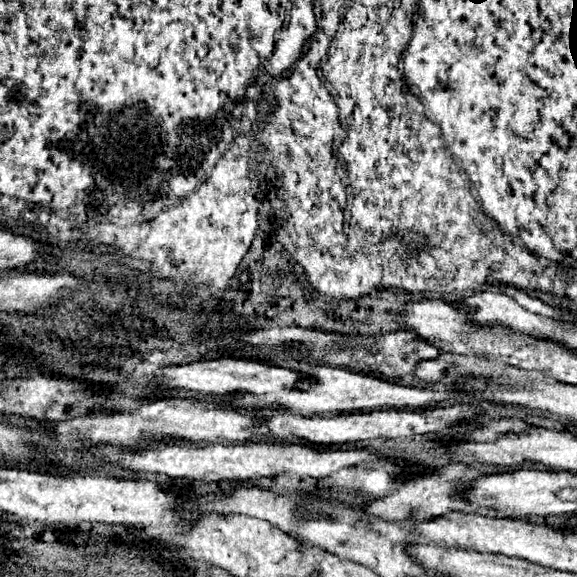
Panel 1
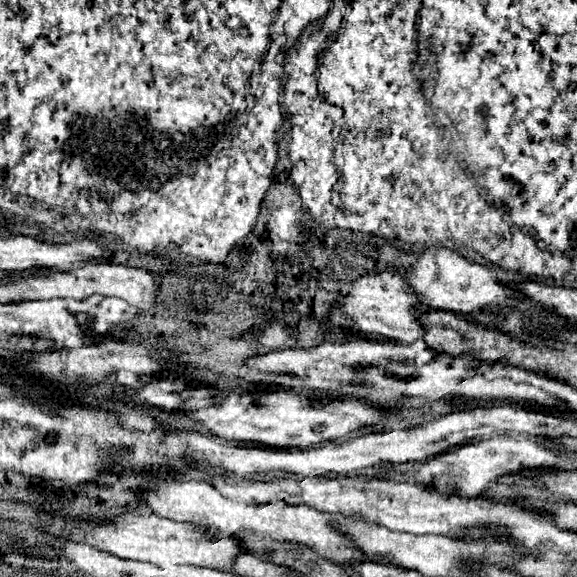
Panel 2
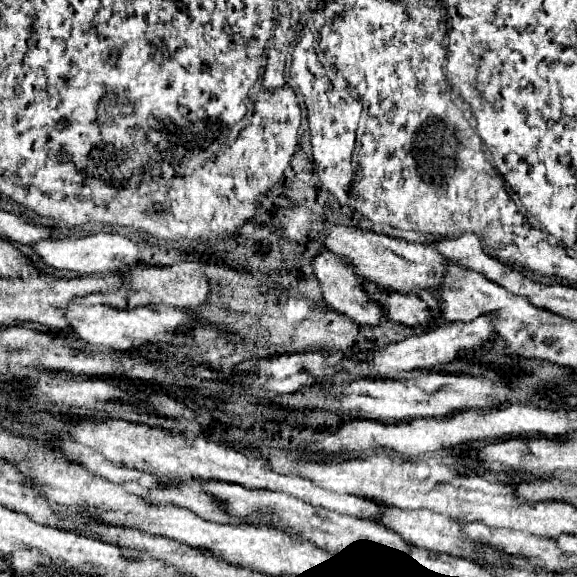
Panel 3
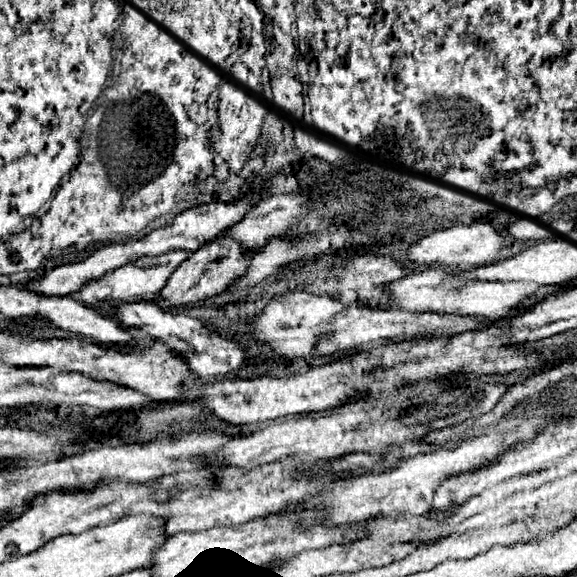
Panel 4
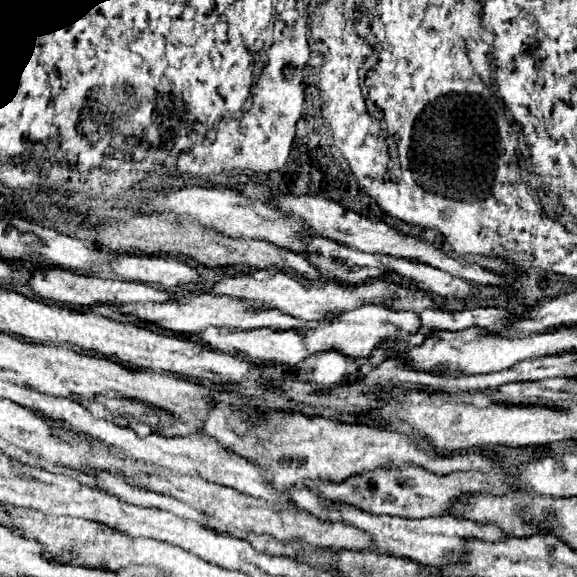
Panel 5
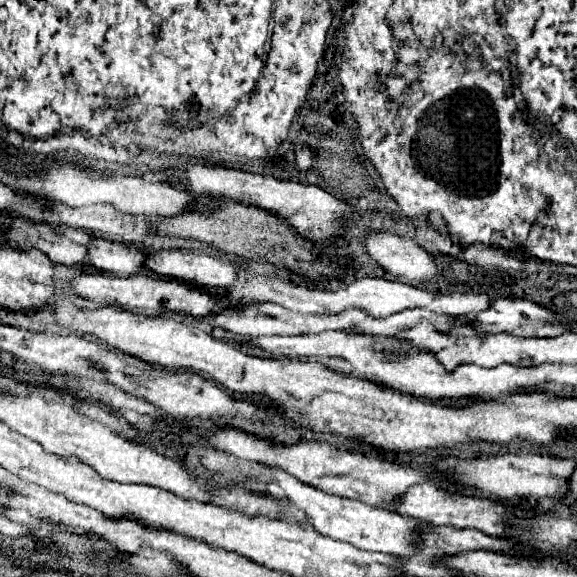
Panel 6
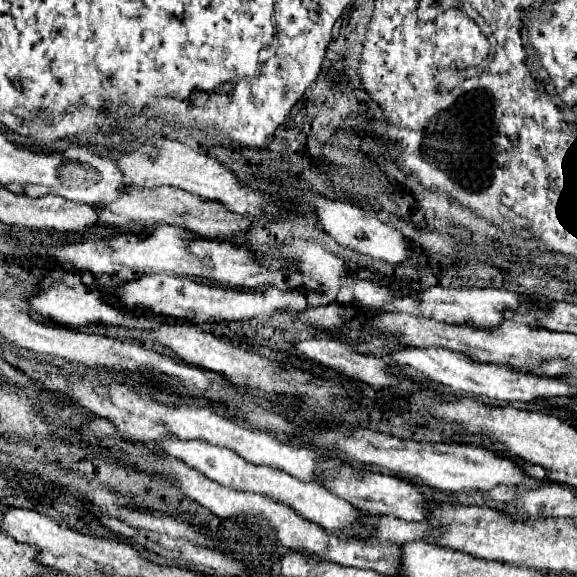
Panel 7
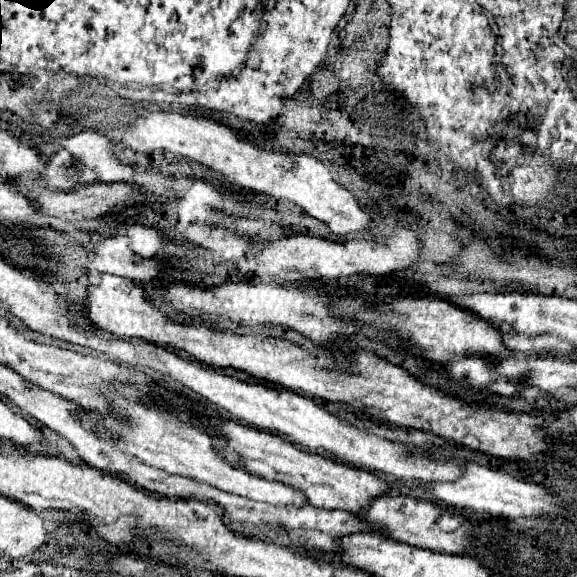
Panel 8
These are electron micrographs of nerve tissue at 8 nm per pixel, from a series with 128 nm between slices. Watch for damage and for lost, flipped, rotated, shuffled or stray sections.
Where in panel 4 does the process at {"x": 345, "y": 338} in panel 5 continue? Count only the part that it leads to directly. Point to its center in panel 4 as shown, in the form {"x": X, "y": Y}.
{"x": 289, "y": 325}

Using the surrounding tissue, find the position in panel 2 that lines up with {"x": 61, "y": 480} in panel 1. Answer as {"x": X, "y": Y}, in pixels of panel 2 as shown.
{"x": 60, "y": 487}

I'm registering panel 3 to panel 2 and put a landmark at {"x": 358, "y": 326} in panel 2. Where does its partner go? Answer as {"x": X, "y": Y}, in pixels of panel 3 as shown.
{"x": 359, "y": 322}

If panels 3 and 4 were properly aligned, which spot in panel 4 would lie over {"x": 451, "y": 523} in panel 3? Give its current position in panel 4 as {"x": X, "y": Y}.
{"x": 127, "y": 520}

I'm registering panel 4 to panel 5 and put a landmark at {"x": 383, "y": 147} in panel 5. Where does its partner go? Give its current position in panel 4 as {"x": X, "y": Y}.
{"x": 201, "y": 130}

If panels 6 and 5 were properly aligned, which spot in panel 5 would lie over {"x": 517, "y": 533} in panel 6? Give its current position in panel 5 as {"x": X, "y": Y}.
{"x": 513, "y": 529}

